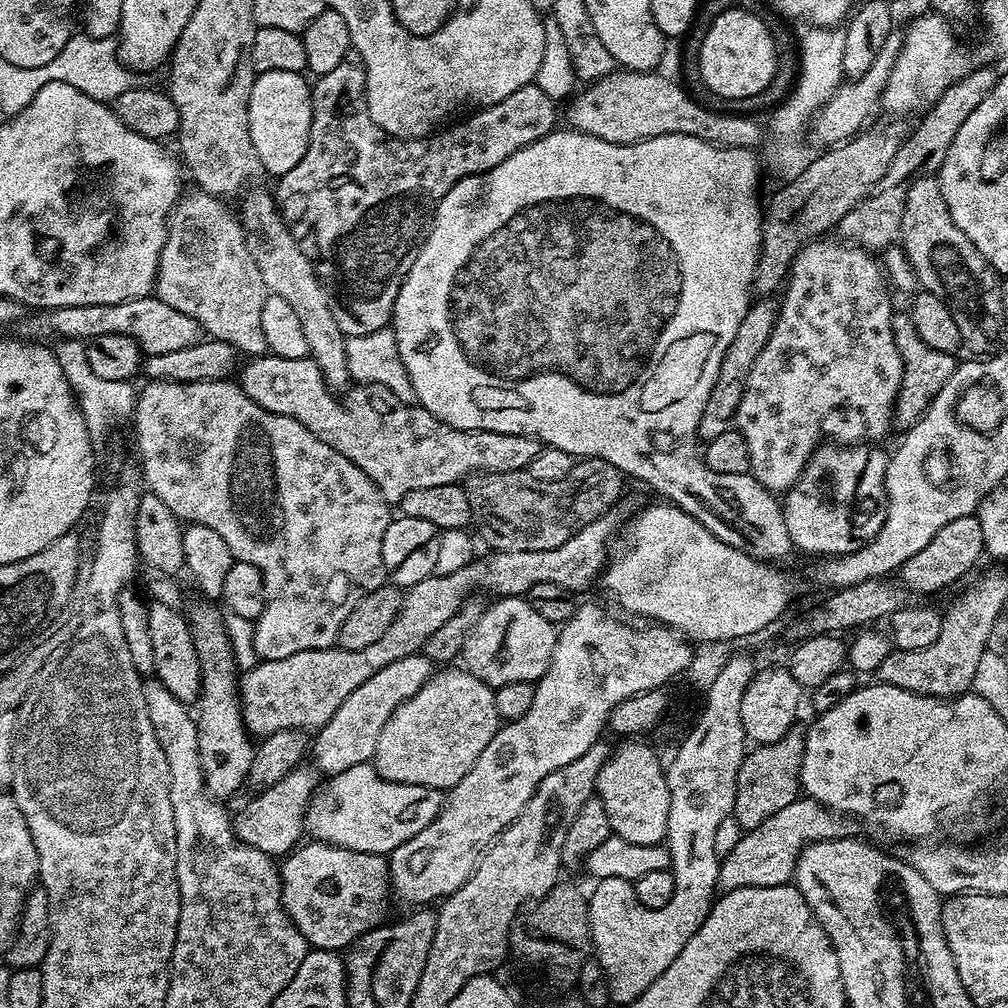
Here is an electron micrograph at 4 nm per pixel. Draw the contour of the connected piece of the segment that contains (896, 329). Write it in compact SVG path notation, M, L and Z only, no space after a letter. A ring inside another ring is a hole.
M897 311L892 318L894 346L898 346L898 354L902 358L904 377L900 383L900 392L896 395L894 424L897 429L907 430L924 417L930 402L946 386L950 374L954 374L958 360L953 353L934 350L934 346L926 346L922 338L918 338L918 330L914 330L914 322L907 311Z

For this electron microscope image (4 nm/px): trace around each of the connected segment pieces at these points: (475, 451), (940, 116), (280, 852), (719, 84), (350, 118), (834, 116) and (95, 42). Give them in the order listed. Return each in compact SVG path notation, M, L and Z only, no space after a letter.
M265 354L251 357L247 363L245 368L243 365L239 369L238 383L251 400L267 412L294 418L294 422L306 426L306 430L310 430L319 440L326 442L326 446L350 458L350 462L354 462L354 466L358 466L371 478L374 486L378 486L384 499L392 506L399 505L400 500L406 498L406 494L410 494L410 490L422 490L425 486L460 484L465 478L478 472L523 472L530 462L534 462L542 447L540 441L535 440L533 436L458 430L430 414L425 408L400 400L390 390L377 384L349 387L343 393L344 401L340 401L336 397L339 395L325 380L320 367L308 356L278 358Z
M981 66L966 74L954 86L950 86L919 117L916 129L905 135L898 154L894 154L894 162L886 169L886 174L878 178L874 190L842 222L838 225L838 232L847 243L856 245L865 250L883 250L891 248L900 239L900 227L902 226L902 214L906 210L906 198L910 194L910 185L918 182L918 178L939 173L942 162L946 162L946 154L950 150L950 142L954 142L962 122L974 114L974 109L980 105L982 98L994 90L998 79L998 72L989 66Z
M304 767L293 768L277 784L253 795L256 797L237 816L235 813L234 831L236 837L273 858L287 856L293 848L301 843L302 837L305 835L304 815L313 796L318 791L318 773L315 767Z
M739 6L721 10L700 44L699 79L724 100L748 100L766 91L768 83L777 79L776 47L763 19Z
M349 58L338 62L338 66L334 66L334 70L330 70L330 74L315 77L311 89L312 121L310 122L310 138L306 146L306 154L302 154L302 162L298 162L298 166L294 166L294 170L290 170L275 181L276 203L280 215L288 221L289 225L297 226L296 224L301 224L302 227L309 228L312 231L312 240L316 243L316 256L314 252L316 273L320 276L320 281L324 284L324 287L327 288L328 295L332 297L334 319L338 322L338 326L344 332L345 337L374 334L374 330L389 327L394 302L398 298L398 290L402 286L406 274L410 274L410 266L414 266L414 258L418 258L418 250L422 250L422 246L430 234L432 220L436 217L436 208L442 202L442 198L446 198L448 191L462 178L489 172L494 166L506 162L506 158L510 158L510 154L514 154L518 150L530 146L536 140L541 140L543 136L547 136L557 127L556 108L558 108L558 104L557 101L550 98L550 94L546 94L533 82L522 86L522 90L514 90L514 94L510 94L510 98L506 98L489 108L483 108L480 112L473 112L467 118L461 119L443 130L437 130L430 136L419 140L399 140L390 134L386 134L386 130L382 130L374 122L374 118L370 118L370 110L366 106L366 70L359 59Z
M894 30L886 38L882 50L878 50L878 58L874 58L874 63L866 74L855 77L851 82L844 82L837 87L837 90L830 97L824 107L815 115L810 125L810 136L813 136L820 146L835 146L852 139L857 132L861 131L869 123L868 115L881 103L884 95L884 87L890 78L890 70L894 70L894 62L902 50L903 35Z
M73 34L62 47L62 52L54 62L46 62L48 68L38 66L40 69L40 84L46 86L46 82L66 82L74 86L74 90L82 90L95 100L114 102L118 94L122 94L127 88L133 87L133 73L120 60L118 44L115 39L96 39L87 34Z

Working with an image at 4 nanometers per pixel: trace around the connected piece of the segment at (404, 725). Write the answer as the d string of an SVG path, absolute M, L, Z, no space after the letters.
M448 666L443 670L433 671L422 690L406 698L398 706L398 710L390 714L386 726L382 726L382 734L378 734L378 746L374 746L370 763L383 780L450 790L455 784L462 782L466 774L470 774L470 766L478 762L478 754L482 754L482 750L490 746L490 738L494 738L501 727L494 689L486 682L474 678L474 674L467 668Z

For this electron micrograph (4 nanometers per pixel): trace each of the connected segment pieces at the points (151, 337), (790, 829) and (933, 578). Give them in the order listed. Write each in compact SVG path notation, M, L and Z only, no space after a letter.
M155 294L123 300L117 304L40 310L29 315L19 328L19 335L24 338L40 338L40 335L48 336L53 332L56 338L83 342L96 340L100 335L126 335L137 341L145 357L154 354L170 354L170 350L183 350L185 346L194 346L202 339L202 329L197 320L190 318L190 314L182 314L166 306L166 302L159 300Z
M798 798L790 802L783 810L778 810L762 826L749 828L741 835L738 846L730 850L720 862L718 870L717 885L721 893L733 892L739 888L765 888L766 886L782 886L788 884L795 874L795 866L798 862L799 854L808 844L817 843L820 840L835 840L836 837L847 837L850 830L844 824L840 824L841 817L829 808L824 808L817 800Z
M975 514L954 518L954 522L946 522L938 534L925 546L918 550L914 558L910 558L900 567L898 580L909 593L915 592L940 592L951 584L956 584L976 563L980 556L985 555L982 542L982 526L978 526L978 518Z

